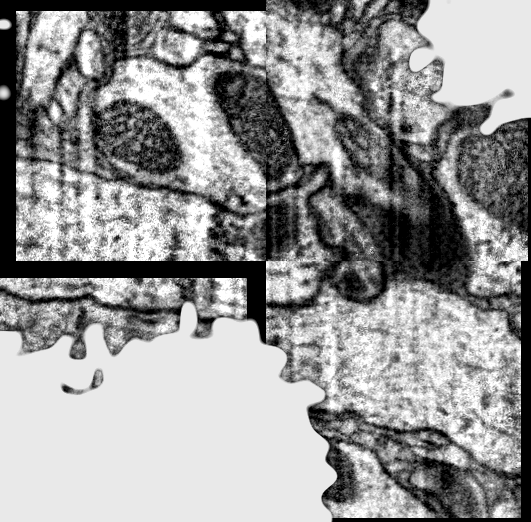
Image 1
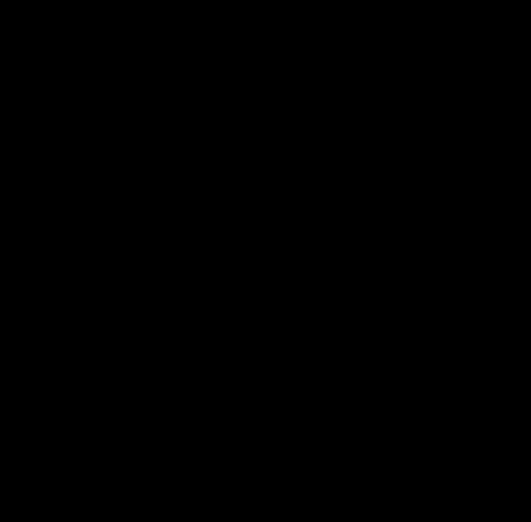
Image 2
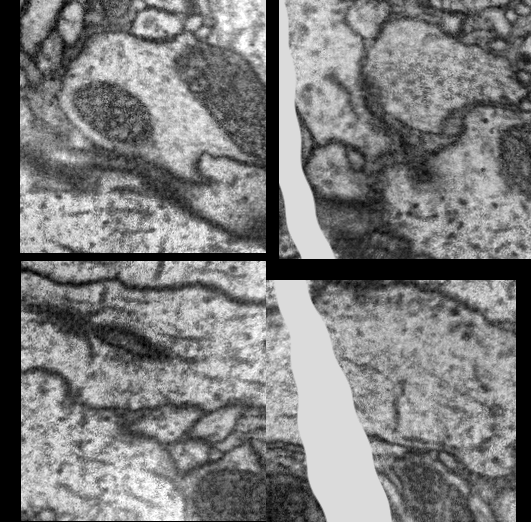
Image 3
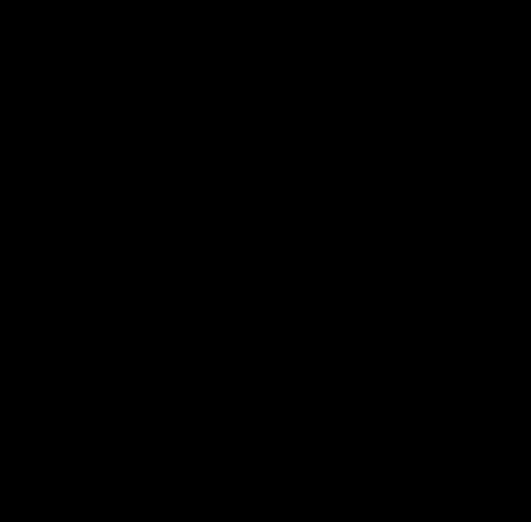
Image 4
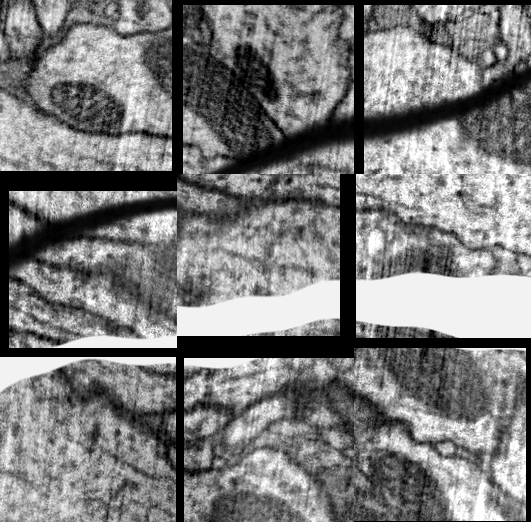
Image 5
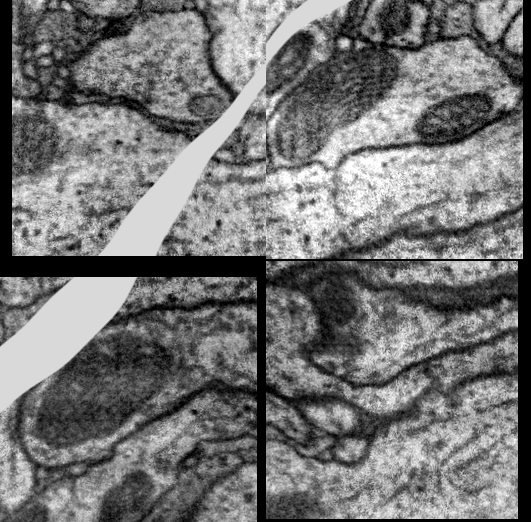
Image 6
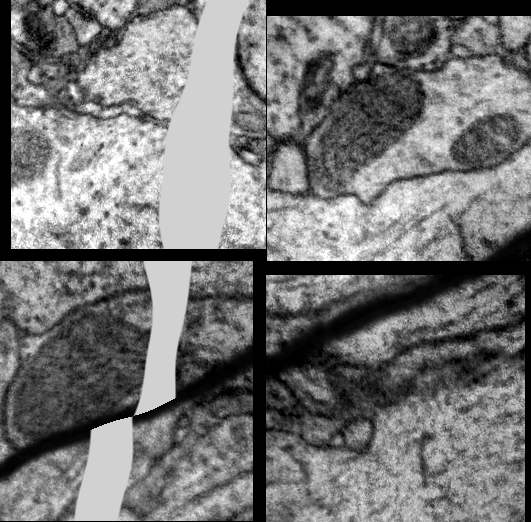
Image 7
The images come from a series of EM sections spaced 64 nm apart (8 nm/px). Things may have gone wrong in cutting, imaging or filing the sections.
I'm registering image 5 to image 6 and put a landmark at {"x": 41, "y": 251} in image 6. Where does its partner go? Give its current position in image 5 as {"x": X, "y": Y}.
{"x": 472, "y": 215}

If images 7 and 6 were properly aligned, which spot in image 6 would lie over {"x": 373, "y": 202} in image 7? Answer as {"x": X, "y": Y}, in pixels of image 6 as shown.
{"x": 342, "y": 168}

